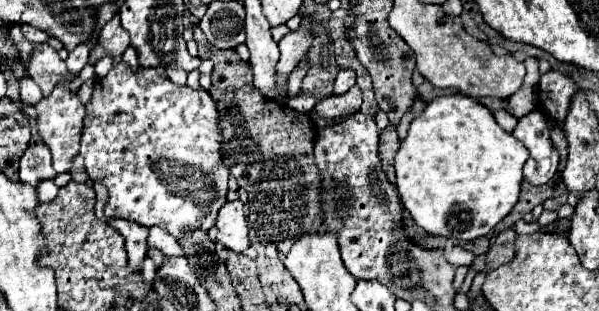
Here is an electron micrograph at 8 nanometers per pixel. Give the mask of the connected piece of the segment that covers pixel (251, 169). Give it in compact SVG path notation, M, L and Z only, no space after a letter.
M231 49L231 61L229 51L219 51L215 57L217 65L211 73L211 89L209 95L217 103L219 109L219 127L221 127L221 155L223 163L229 165L231 175L237 179L239 187L243 187L249 195L249 239L261 245L273 243L283 255L289 253L291 245L301 239L305 233L317 233L321 225L321 201L319 201L319 171L313 161L313 137L317 133L317 125L311 117L311 113L297 113L289 109L285 103L279 101L267 101L267 97L261 97L261 91L253 85L253 73L247 63L239 59L239 55Z

